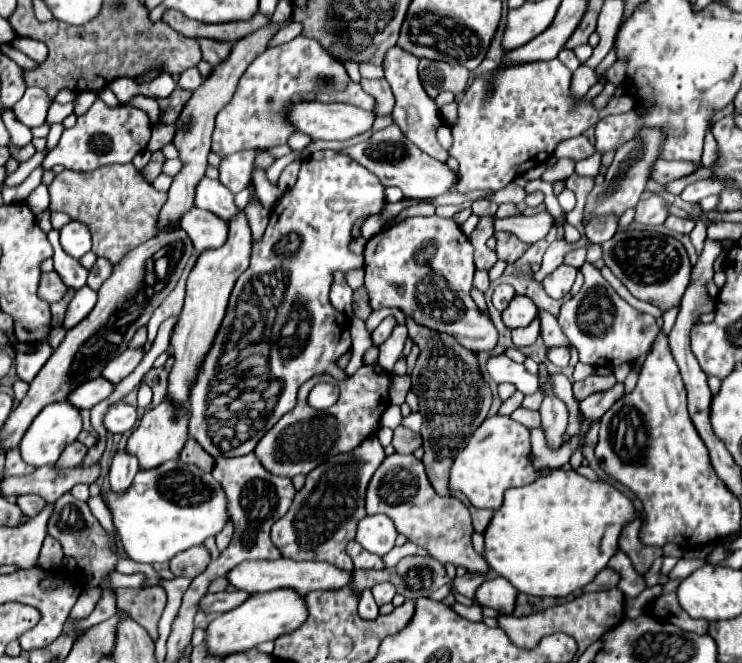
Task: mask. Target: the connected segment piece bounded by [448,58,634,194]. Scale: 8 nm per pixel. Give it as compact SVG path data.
M558 58L550 62L532 62L526 66L514 66L510 70L498 70L478 76L458 104L456 124L450 126L452 148L448 150L448 154L460 162L460 182L456 190L462 194L470 190L496 192L504 188L508 182L512 182L512 178L518 178L530 168L546 162L562 140L584 134L590 126L594 126L598 120L610 114L622 114L634 108L634 96L630 96L626 88L618 88L614 96L608 100L608 104L602 110L598 110L594 108L592 100L582 100L572 96L570 80L572 72Z

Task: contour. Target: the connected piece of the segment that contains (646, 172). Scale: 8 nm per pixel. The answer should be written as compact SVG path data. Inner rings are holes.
M642 128L636 138L628 140L624 146L620 146L616 150L616 156L614 156L614 162L610 164L608 168L608 174L606 174L606 180L602 184L596 184L594 190L590 192L588 196L588 202L586 202L586 210L584 210L584 222L588 216L602 216L602 214L622 214L626 212L628 208L634 208L642 196L642 192L646 190L646 184L650 180L650 172L652 172L652 166L654 162L660 158L660 152L662 152L662 144L666 140L666 134L662 128Z

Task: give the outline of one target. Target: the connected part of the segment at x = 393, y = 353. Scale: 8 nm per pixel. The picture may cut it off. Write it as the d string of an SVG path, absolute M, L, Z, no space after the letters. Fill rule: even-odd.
M396 324L394 330L392 330L392 336L380 346L380 358L378 358L378 364L390 372L394 362L400 358L400 352L404 348L404 340L408 338L408 332L406 332L406 326L404 324Z

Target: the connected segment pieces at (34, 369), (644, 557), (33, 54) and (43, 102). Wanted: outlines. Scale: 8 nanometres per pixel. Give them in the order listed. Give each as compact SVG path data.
M48 336L46 340L40 340L40 346L36 346L36 352L32 354L16 354L16 370L18 370L18 376L24 380L24 382L32 382L34 376L40 372L40 368L46 364L46 360L52 356L52 346L48 342Z
M634 520L632 524L626 526L624 534L628 534L628 538L620 540L620 550L632 560L632 566L636 568L638 574L644 574L650 564L662 556L662 548L658 546L646 546L640 542L638 534L640 534L640 520Z
M16 36L16 38L12 40L12 44L14 44L18 50L22 50L24 54L28 54L34 62L42 62L42 60L46 60L48 48L46 48L42 42L38 42L38 40L28 40L28 38L20 38L20 36Z
M26 88L22 100L14 106L14 116L28 128L40 126L46 122L46 112L52 100L42 88Z

